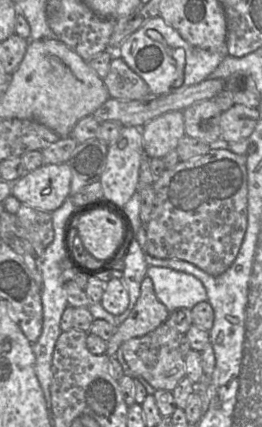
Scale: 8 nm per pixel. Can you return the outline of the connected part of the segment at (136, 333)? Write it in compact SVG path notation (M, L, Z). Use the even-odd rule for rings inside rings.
M145 276L140 296L127 319L107 341L106 354L115 357L120 346L127 340L141 337L165 323L169 314L166 306L157 298L151 278Z

